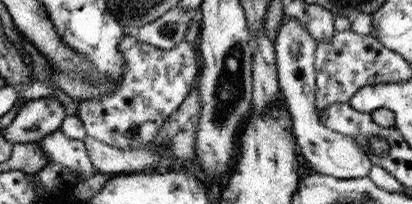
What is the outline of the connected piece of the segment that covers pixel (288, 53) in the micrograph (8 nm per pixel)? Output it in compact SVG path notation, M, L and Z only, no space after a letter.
M284 16L275 37L275 60L277 78L282 97L292 116L292 125L299 153L306 158L309 171L318 174L352 179L366 177L373 166L371 156L353 137L336 134L319 122L319 111L315 104L315 53L317 41L301 21Z

